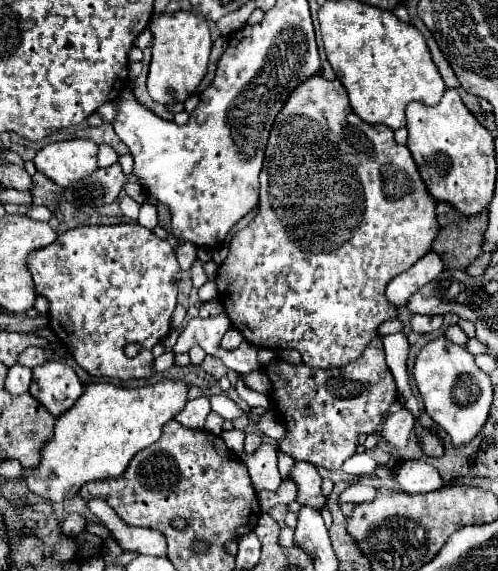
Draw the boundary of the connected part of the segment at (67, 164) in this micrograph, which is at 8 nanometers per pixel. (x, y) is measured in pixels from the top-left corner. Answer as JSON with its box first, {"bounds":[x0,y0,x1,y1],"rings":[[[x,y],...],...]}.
{"bounds":[34,139,98,187],"rings":[[[90,139],[50,143],[36,153],[34,165],[56,185],[72,187],[98,169],[96,151],[98,147]]]}

